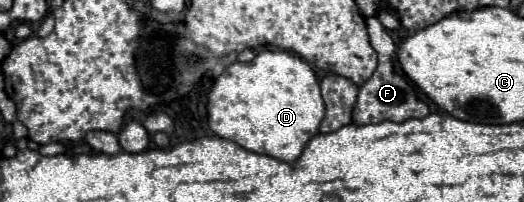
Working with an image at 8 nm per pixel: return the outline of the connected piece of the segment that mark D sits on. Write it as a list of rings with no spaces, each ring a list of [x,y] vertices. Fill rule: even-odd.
[[[262,50],[252,62],[234,62],[230,64],[212,84],[206,100],[208,126],[210,130],[226,140],[236,142],[244,150],[266,154],[282,162],[294,162],[306,142],[318,134],[320,120],[324,118],[324,102],[320,96],[320,86],[310,64],[290,52],[282,50]]]

